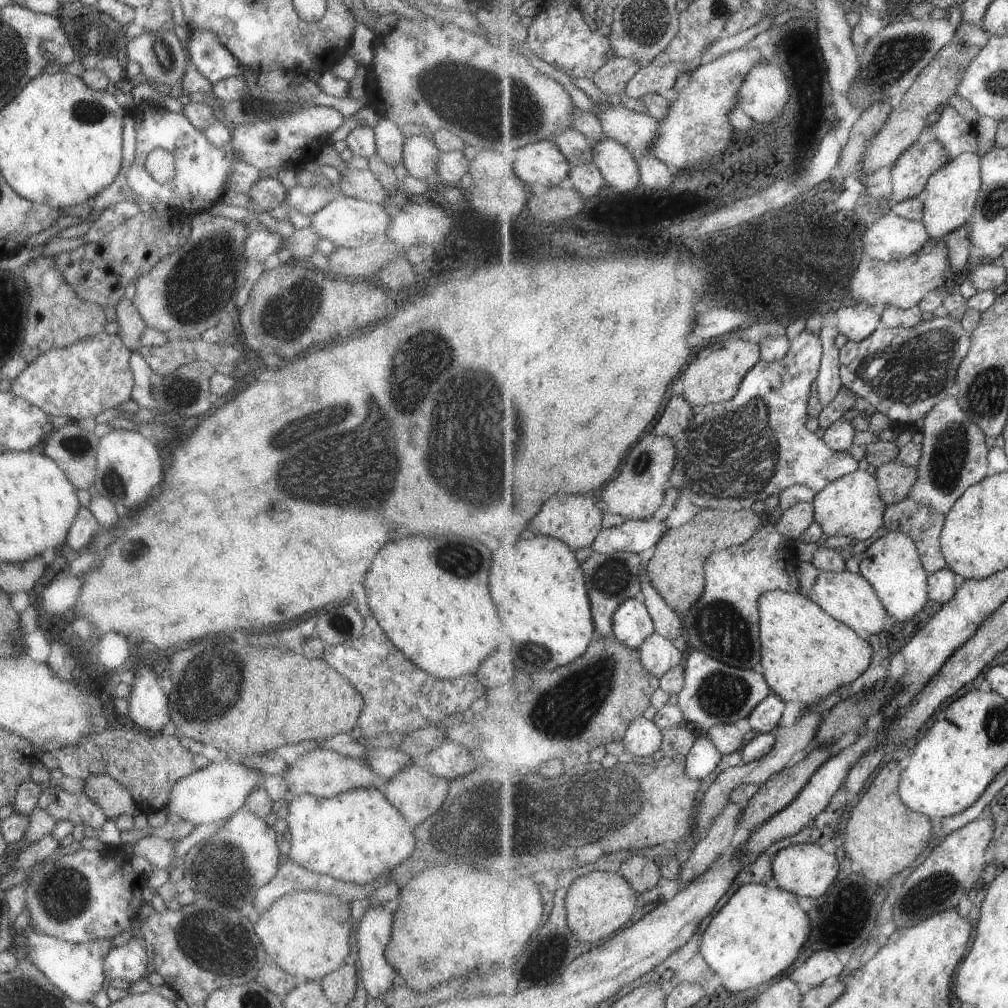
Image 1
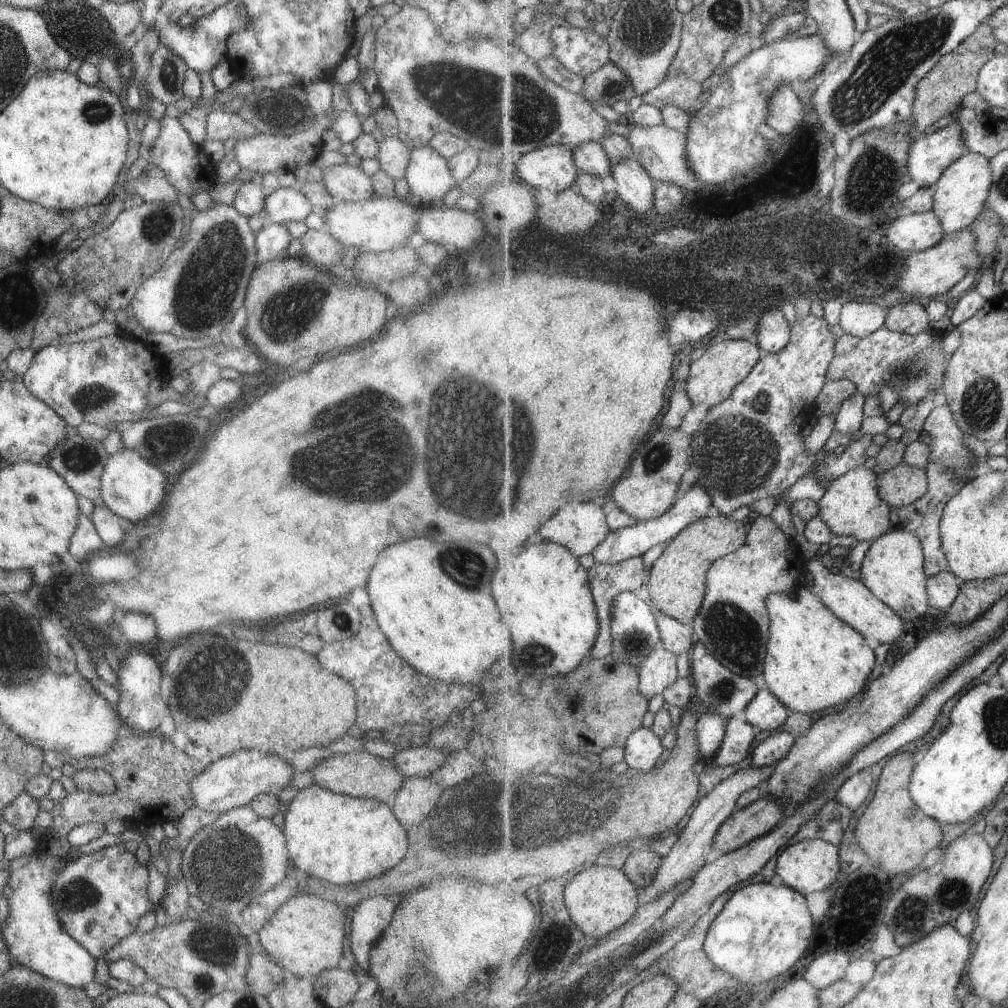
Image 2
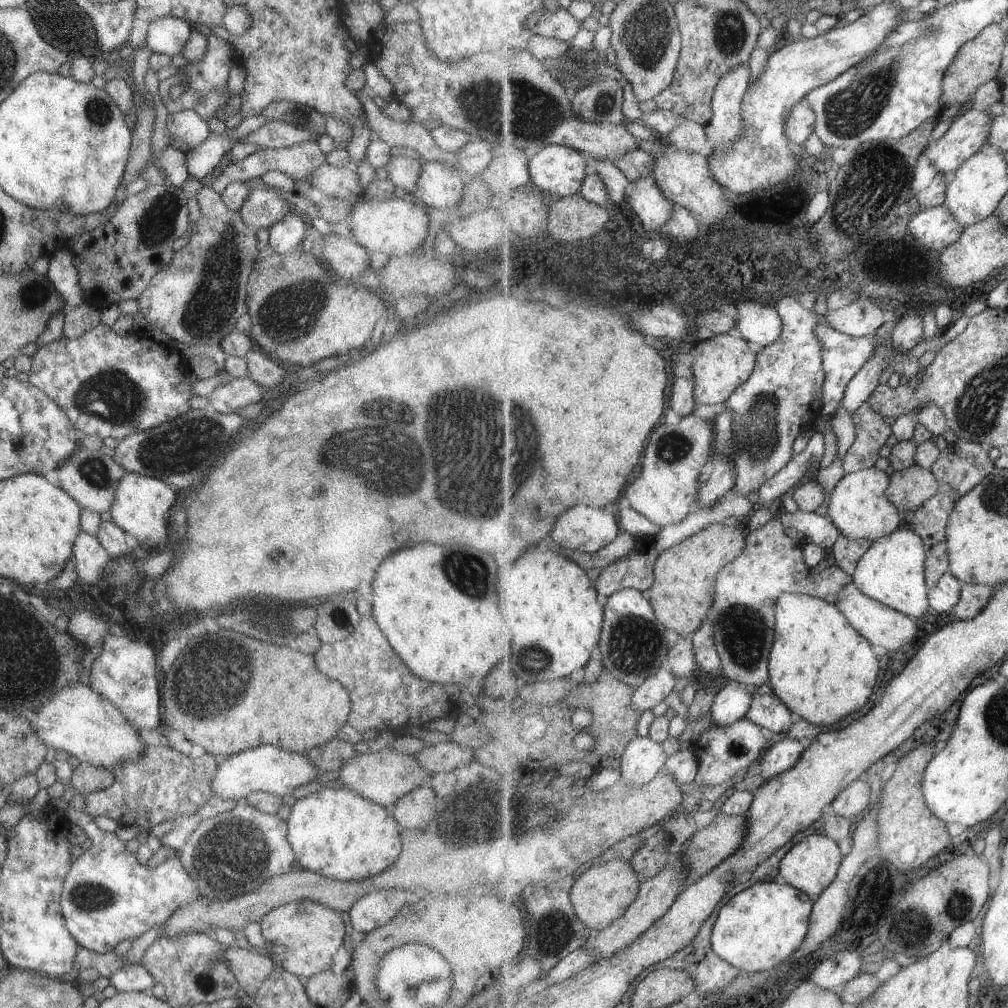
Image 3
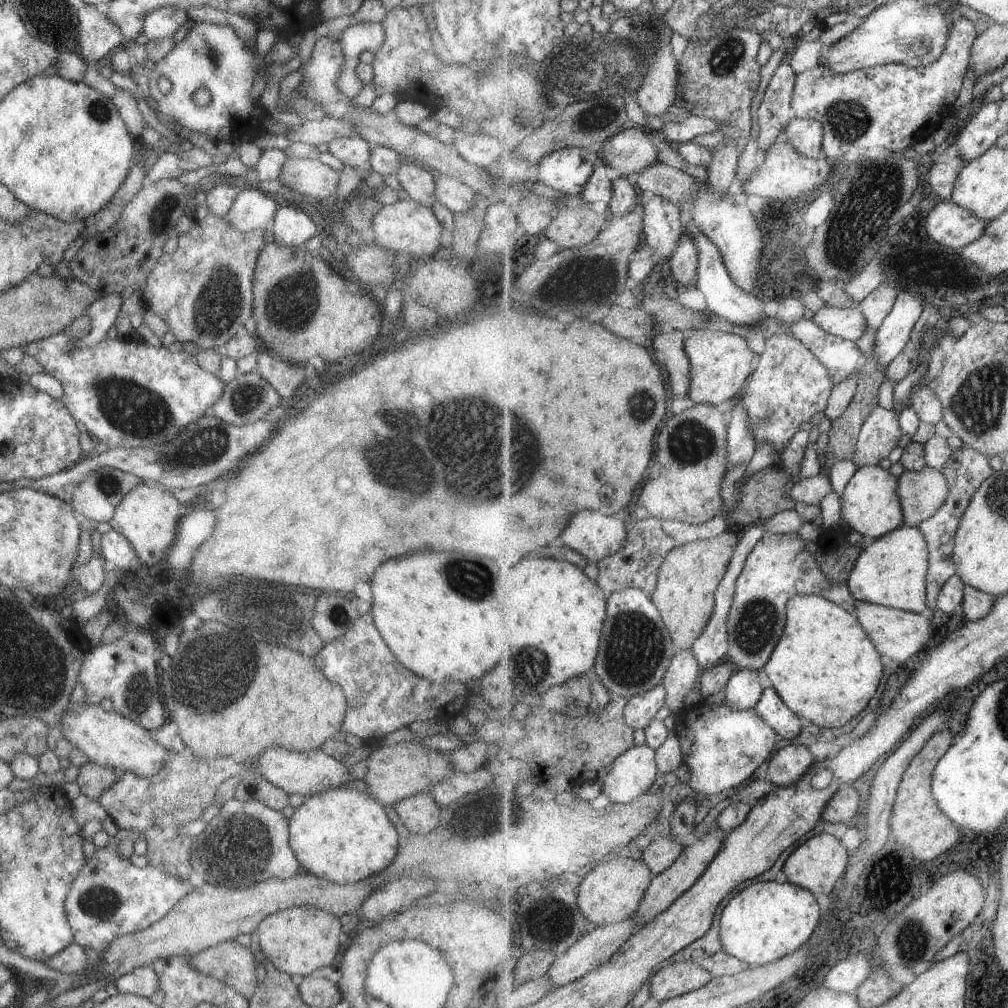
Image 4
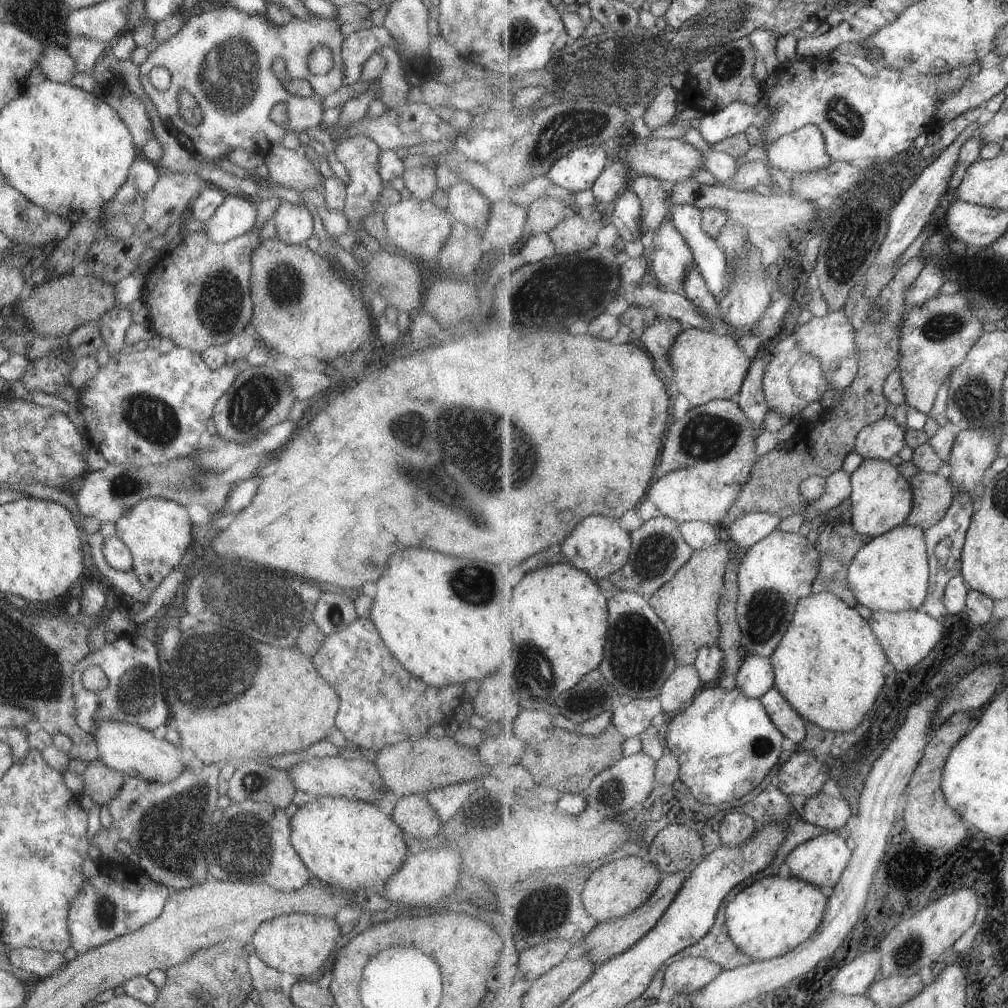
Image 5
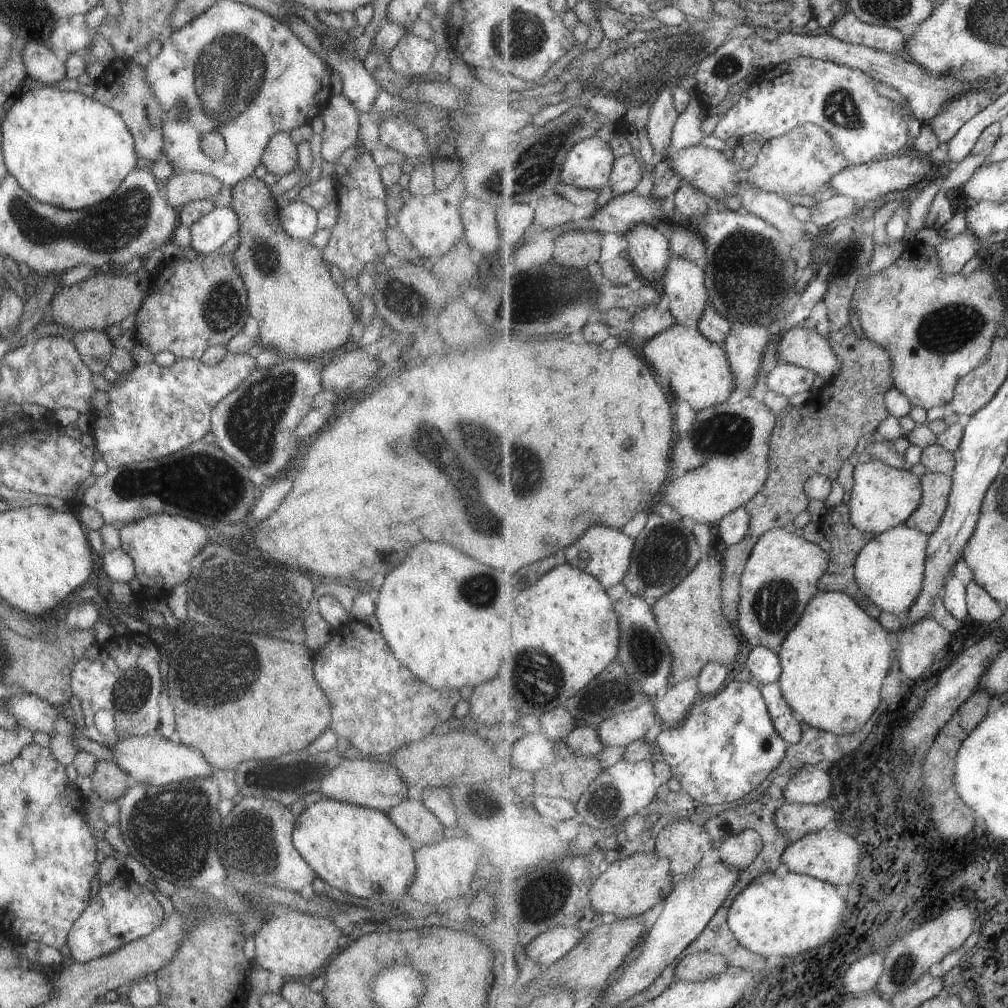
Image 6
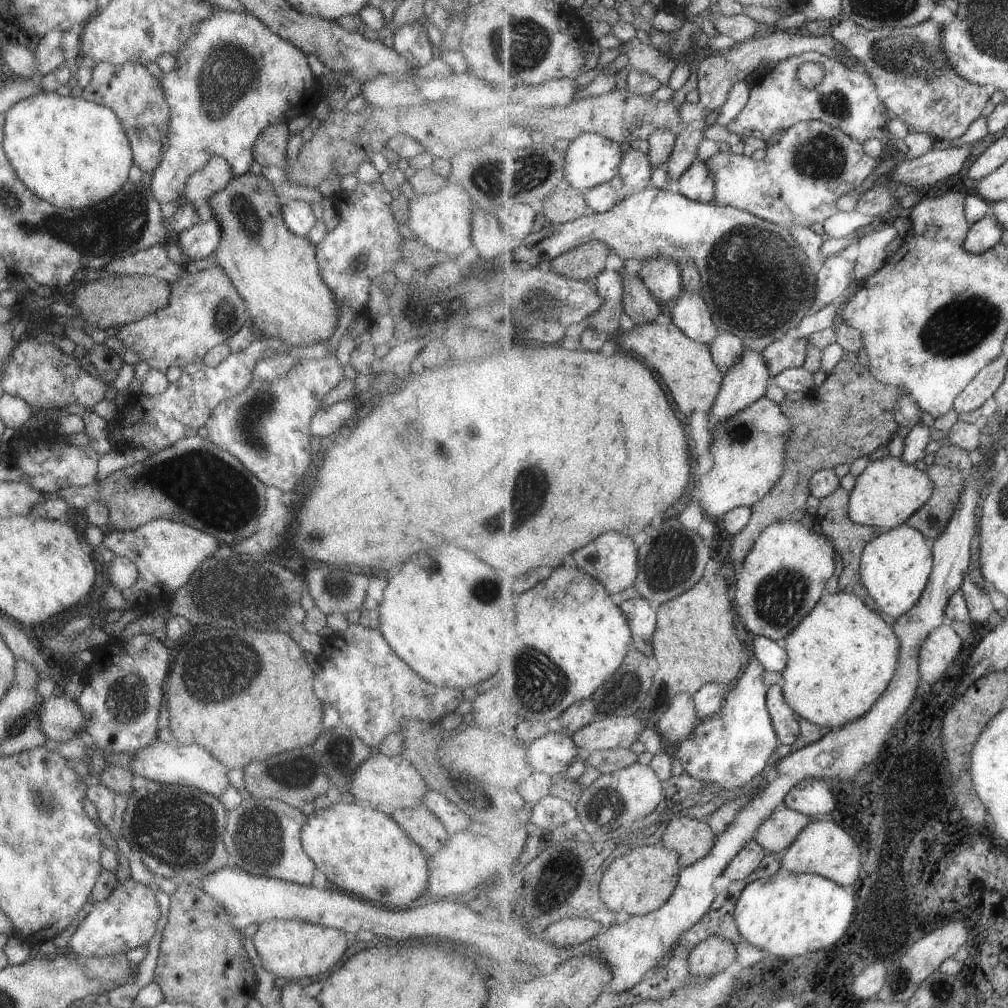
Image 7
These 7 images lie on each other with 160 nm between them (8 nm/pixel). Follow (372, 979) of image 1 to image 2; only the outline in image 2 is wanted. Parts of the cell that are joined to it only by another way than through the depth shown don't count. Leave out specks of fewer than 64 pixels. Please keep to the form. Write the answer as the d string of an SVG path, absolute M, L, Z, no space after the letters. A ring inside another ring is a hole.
M374 894L353 907L347 940L354 961L362 971L368 969L368 952L389 924L396 900L394 896Z

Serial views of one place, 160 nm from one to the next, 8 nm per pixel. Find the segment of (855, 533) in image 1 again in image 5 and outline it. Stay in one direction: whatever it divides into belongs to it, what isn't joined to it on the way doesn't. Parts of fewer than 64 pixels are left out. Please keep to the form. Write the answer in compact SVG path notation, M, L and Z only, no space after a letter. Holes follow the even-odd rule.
M864 459L852 473L852 495L850 496L850 521L855 530L872 539L906 523L914 508L914 488L899 468L889 461Z

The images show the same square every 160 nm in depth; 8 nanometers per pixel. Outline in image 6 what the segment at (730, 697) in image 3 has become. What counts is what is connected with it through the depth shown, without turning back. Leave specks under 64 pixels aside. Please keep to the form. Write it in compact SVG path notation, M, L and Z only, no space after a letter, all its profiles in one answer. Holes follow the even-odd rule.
M757 645L750 652L745 663L751 674L752 682L759 687L777 682L783 672L780 654L767 645Z

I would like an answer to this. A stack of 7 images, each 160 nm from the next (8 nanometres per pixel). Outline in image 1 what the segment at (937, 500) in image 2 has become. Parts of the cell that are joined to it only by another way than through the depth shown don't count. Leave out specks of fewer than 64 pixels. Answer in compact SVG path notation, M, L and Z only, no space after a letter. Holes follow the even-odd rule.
M907 498L888 505L885 528L889 532L908 534L921 552L923 566L932 575L948 568L940 545L945 519L944 514L936 513L927 505Z

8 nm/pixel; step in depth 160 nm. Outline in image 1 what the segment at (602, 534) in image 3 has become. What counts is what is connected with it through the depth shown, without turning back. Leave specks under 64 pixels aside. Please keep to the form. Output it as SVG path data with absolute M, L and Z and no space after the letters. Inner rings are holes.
M595 495L553 496L545 502L545 508L535 518L535 522L531 522L531 534L558 538L567 543L571 550L579 552L583 548L593 546L595 539L604 529L603 519L604 510Z

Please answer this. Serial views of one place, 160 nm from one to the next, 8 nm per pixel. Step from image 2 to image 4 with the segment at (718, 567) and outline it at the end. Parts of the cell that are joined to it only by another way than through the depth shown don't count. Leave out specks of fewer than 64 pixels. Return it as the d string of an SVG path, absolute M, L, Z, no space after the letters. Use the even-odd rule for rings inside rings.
M766 532L765 536L754 546L753 552L746 560L746 567L738 578L734 605L730 612L728 628L730 637L728 638L727 659L733 661L739 669L761 670L770 661L775 647L779 644L783 631L786 629L788 617L788 603L791 598L797 595L816 594L845 607L851 614L856 616L856 598L852 595L847 583L839 584L829 580L829 577L822 571L818 559L814 553L807 550L803 538L799 538L797 533L787 535L774 535Z

